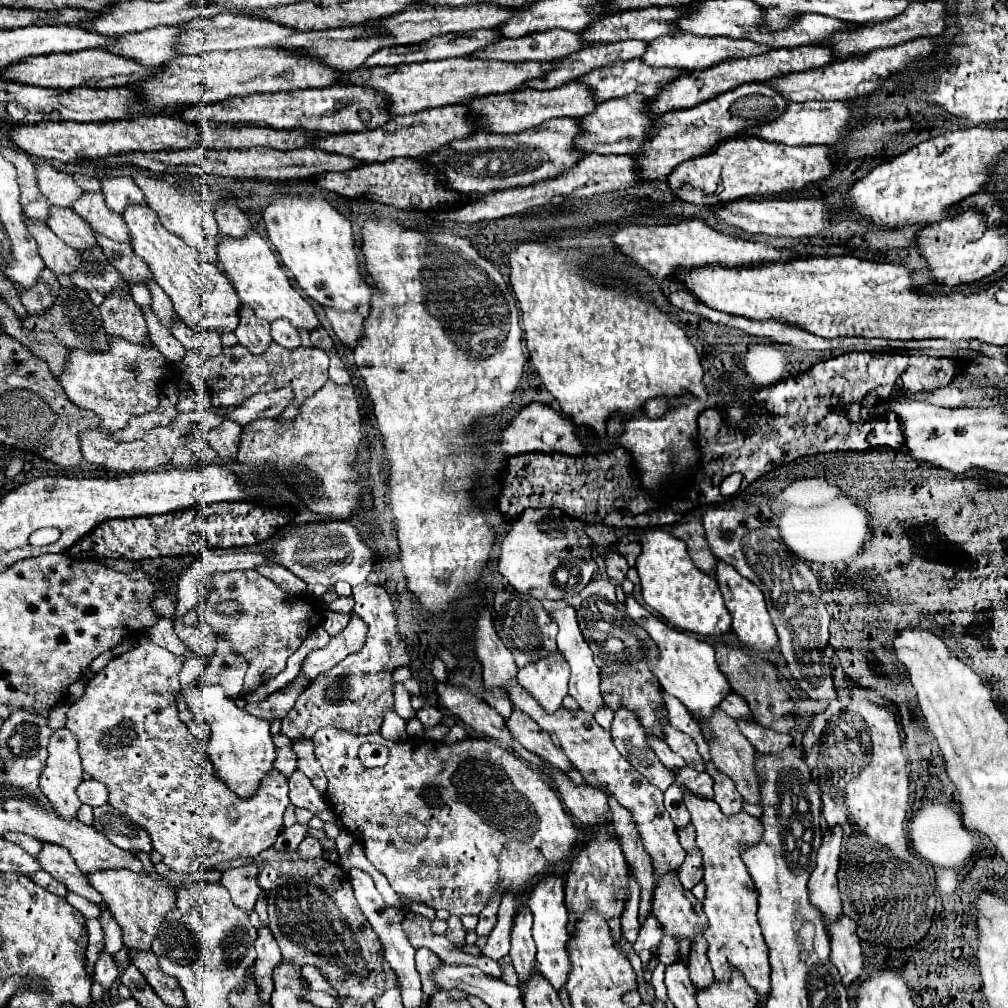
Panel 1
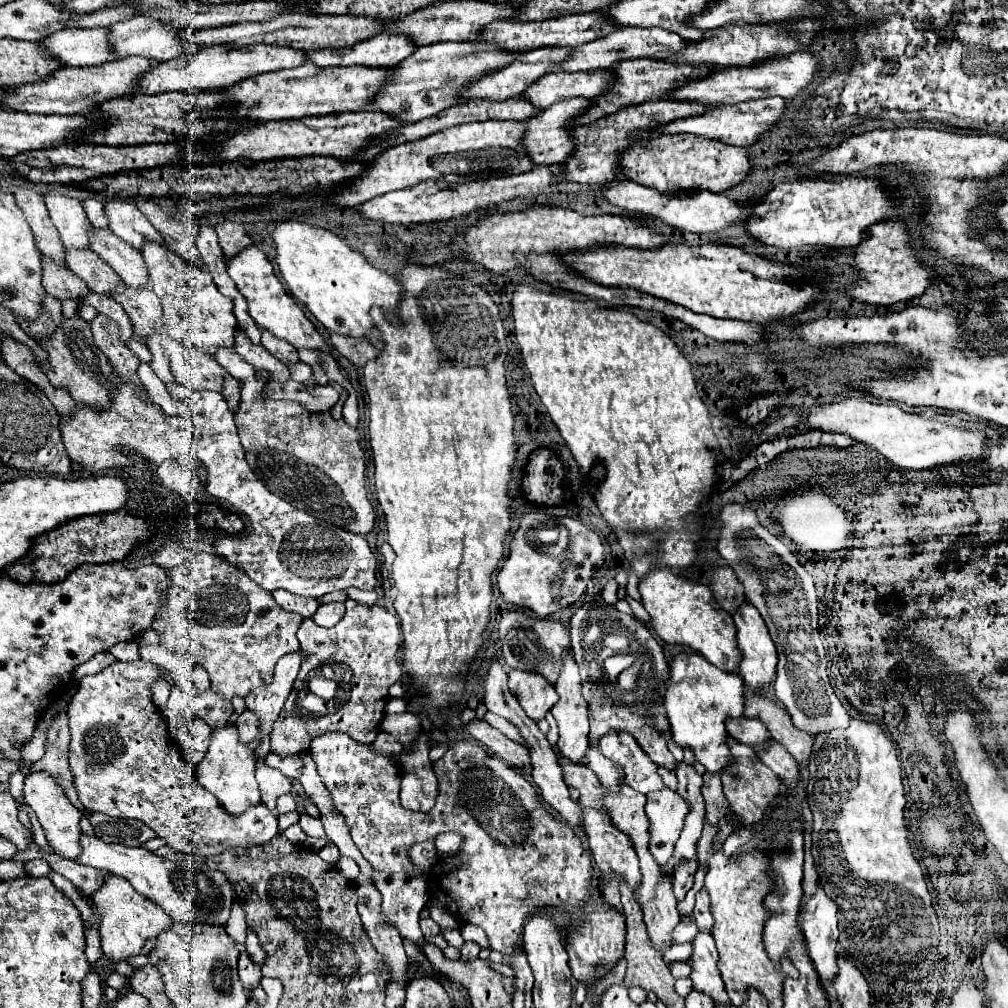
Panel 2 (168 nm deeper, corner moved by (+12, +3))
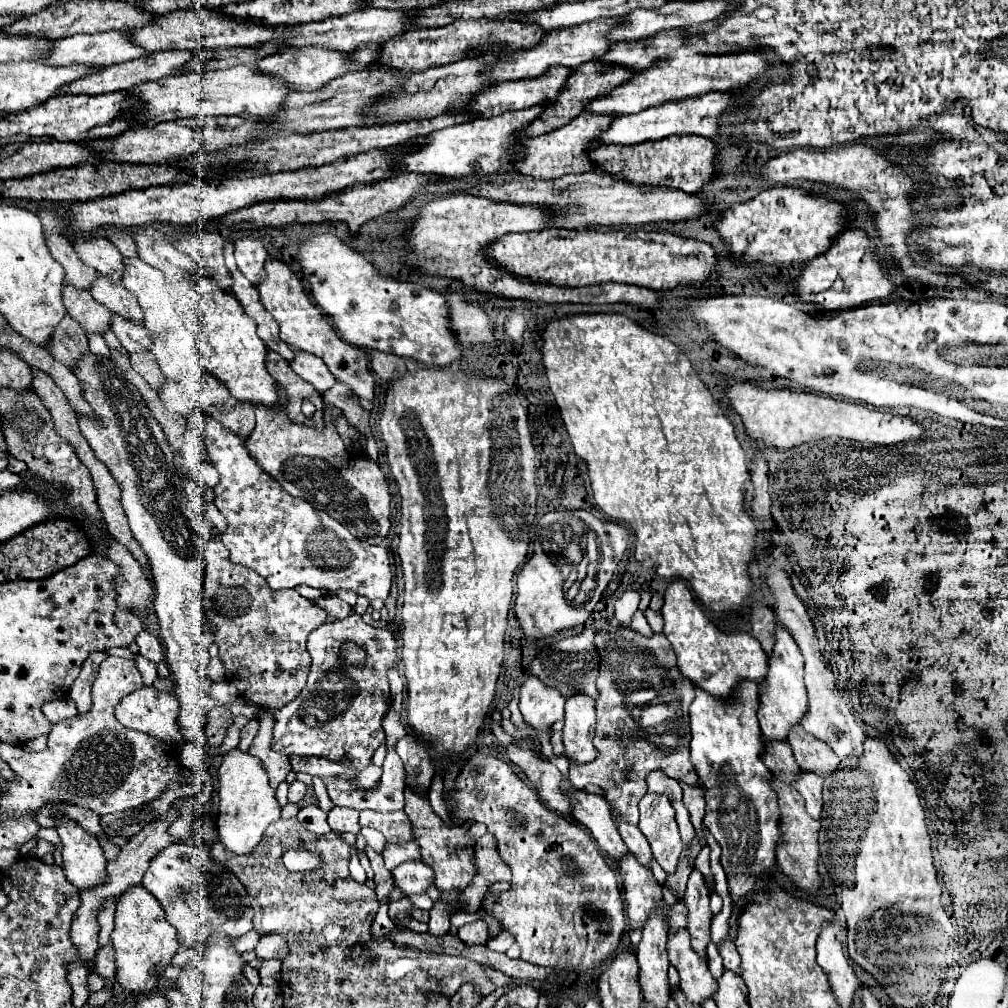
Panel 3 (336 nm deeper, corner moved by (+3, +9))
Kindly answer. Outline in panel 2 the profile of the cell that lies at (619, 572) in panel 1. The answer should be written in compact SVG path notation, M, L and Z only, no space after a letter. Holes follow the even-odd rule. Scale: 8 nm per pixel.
M610 579L604 589L602 589L602 599L606 603L616 603L618 601L618 583L614 579Z

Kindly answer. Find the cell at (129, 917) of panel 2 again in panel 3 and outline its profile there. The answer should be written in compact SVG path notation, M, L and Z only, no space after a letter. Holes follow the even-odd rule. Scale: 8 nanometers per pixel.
M141 885L127 889L127 893L119 897L111 941L115 945L115 957L119 965L117 981L131 995L155 991L159 987L161 971L171 965L171 959L179 949L179 943L175 941L175 929L163 921L163 909L159 909L155 897L151 897L151 893Z

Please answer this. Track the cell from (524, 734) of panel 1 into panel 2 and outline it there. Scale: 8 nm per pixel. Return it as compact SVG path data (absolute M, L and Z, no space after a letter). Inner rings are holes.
M564 755L558 757L558 763L562 767L564 781L580 791L580 803L608 813L606 807L602 807L600 791L598 791L598 777L594 775L594 771L590 767L584 767L582 763L574 763L574 761L566 759Z

